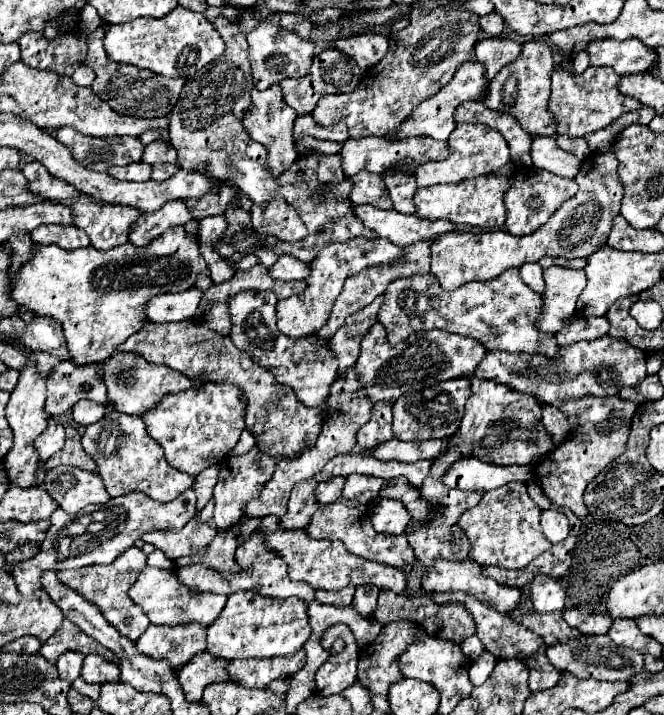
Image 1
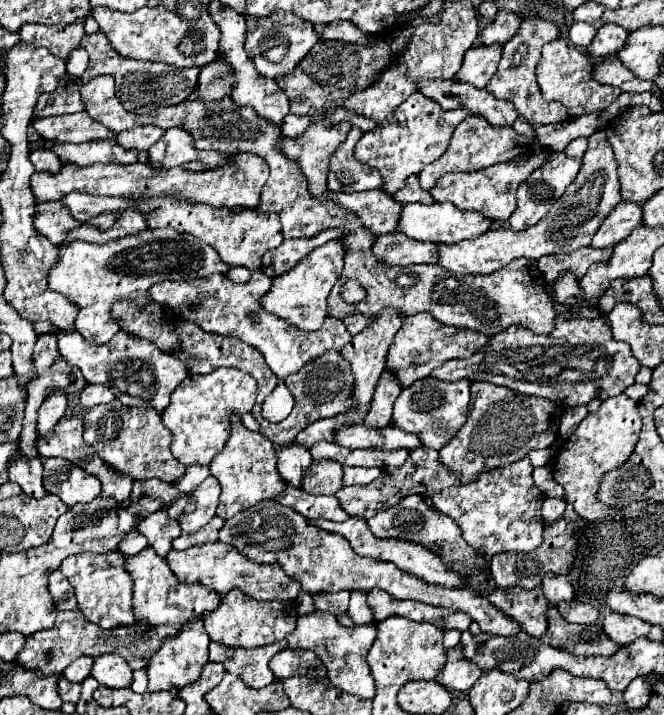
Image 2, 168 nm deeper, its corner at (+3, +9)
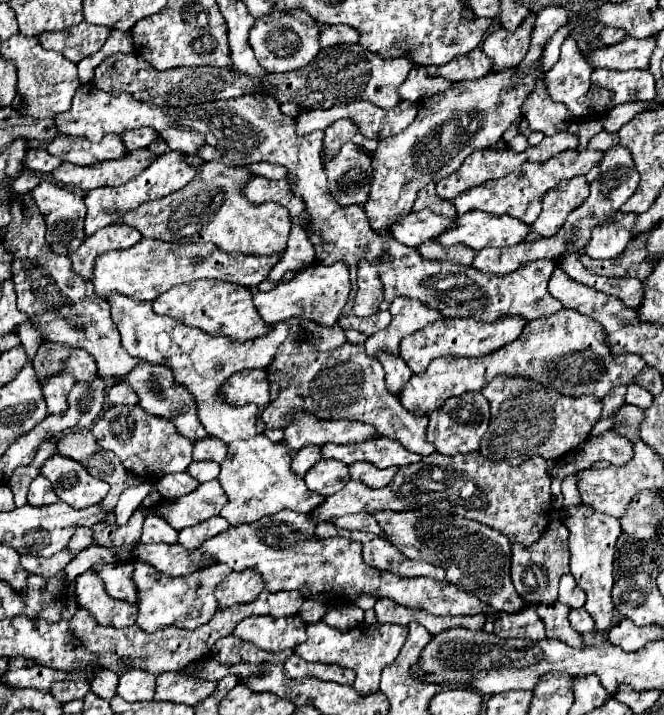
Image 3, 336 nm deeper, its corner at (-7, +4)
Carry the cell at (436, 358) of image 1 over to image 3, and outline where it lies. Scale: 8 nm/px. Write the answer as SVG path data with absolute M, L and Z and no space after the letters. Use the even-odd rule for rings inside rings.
M509 316L509 318L497 320L493 324L477 322L473 318L467 318L467 320L465 318L439 318L431 326L425 326L423 330L417 330L417 332L405 336L401 340L401 352L399 354L415 374L421 374L423 370L427 370L427 366L435 358L445 358L445 356L481 358L485 354L491 354L491 352L499 350L501 346L513 342L521 334L525 324L527 322L523 318L517 318L517 316Z

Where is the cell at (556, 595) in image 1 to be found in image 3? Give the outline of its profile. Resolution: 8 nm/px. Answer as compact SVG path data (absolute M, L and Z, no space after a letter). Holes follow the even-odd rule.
M563 574L559 580L559 602L567 604L569 608L581 608L585 604L585 594L571 574Z

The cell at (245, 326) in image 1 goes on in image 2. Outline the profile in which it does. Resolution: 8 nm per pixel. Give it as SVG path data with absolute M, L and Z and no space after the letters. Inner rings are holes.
M257 269L251 275L249 283L233 283L223 273L213 273L209 277L201 277L201 279L193 279L193 281L161 281L149 289L149 299L173 309L183 319L197 323L207 333L233 335L233 337L239 337L241 341L257 347L263 353L271 371L279 379L285 379L287 375L297 373L297 369L301 369L313 357L319 357L321 353L325 353L329 349L341 351L343 345L347 345L351 341L351 335L345 329L345 325L341 321L333 321L331 317L325 319L321 329L309 333L309 331L297 329L295 325L289 325L281 317L271 315L265 309L261 309L259 299L269 291L271 281L273 279L265 273L261 273L261 269Z

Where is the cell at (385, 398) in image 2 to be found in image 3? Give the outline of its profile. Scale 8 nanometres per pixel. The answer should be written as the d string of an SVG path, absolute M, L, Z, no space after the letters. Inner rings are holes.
M379 354L377 360L383 364L385 368L385 386L389 392L395 392L395 396L401 394L403 390L403 384L407 384L411 380L411 368L401 360L401 358L395 358L391 354Z

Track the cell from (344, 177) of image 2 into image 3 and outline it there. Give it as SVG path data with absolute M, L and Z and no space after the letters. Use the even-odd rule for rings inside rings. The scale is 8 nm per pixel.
M347 142L343 150L325 164L325 174L329 180L329 192L341 206L363 206L367 202L373 182L371 158L357 144Z

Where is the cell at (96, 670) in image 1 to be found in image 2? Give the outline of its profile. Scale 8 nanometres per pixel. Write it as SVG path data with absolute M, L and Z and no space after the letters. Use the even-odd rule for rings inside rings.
M119 655L97 657L91 675L99 681L99 685L109 687L109 689L131 687L131 683L133 683L133 669Z

